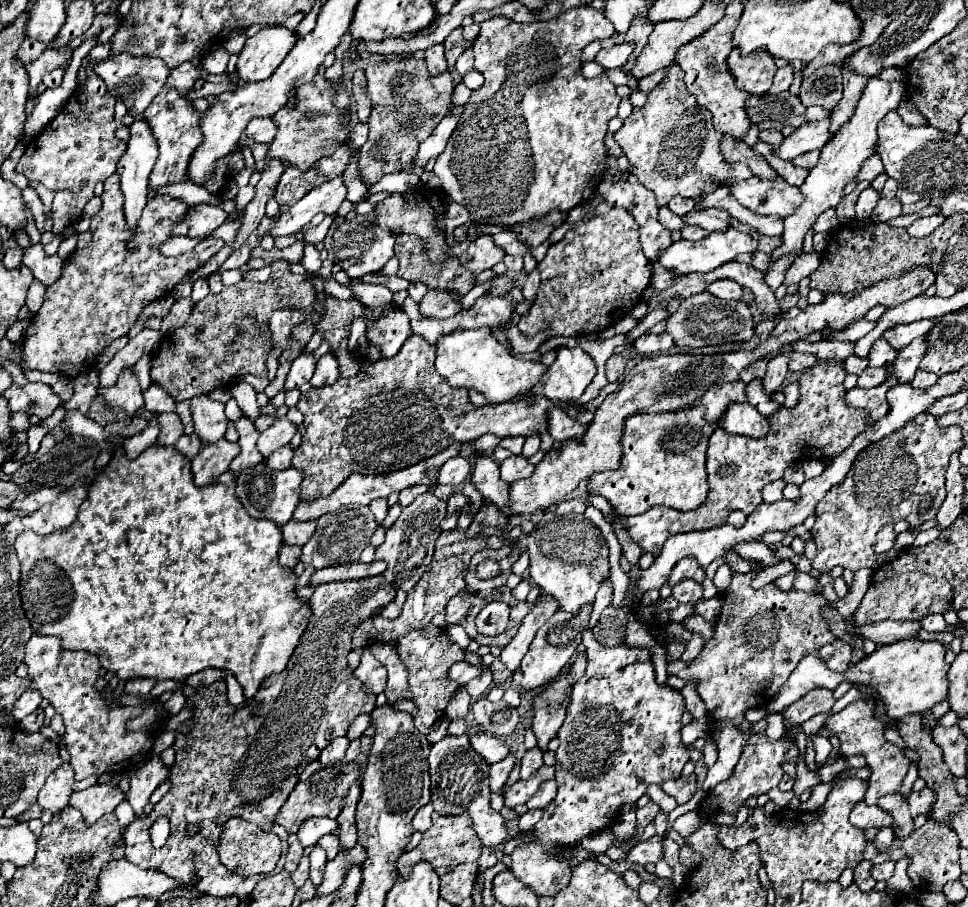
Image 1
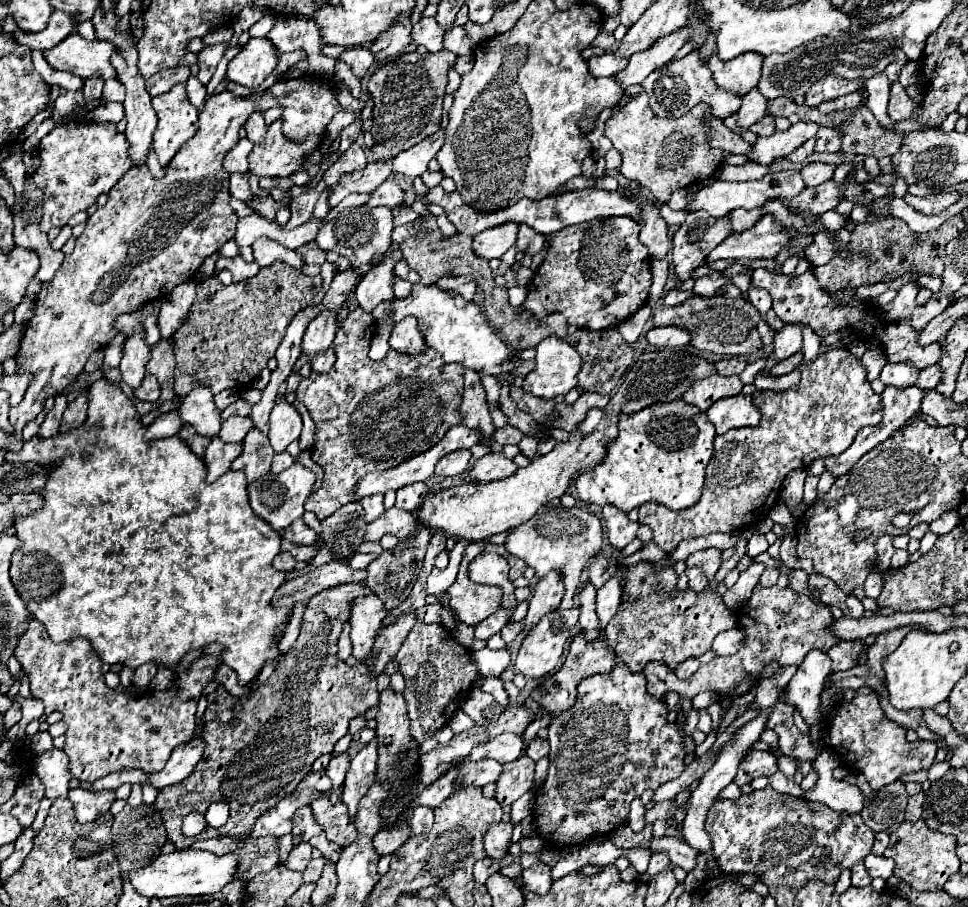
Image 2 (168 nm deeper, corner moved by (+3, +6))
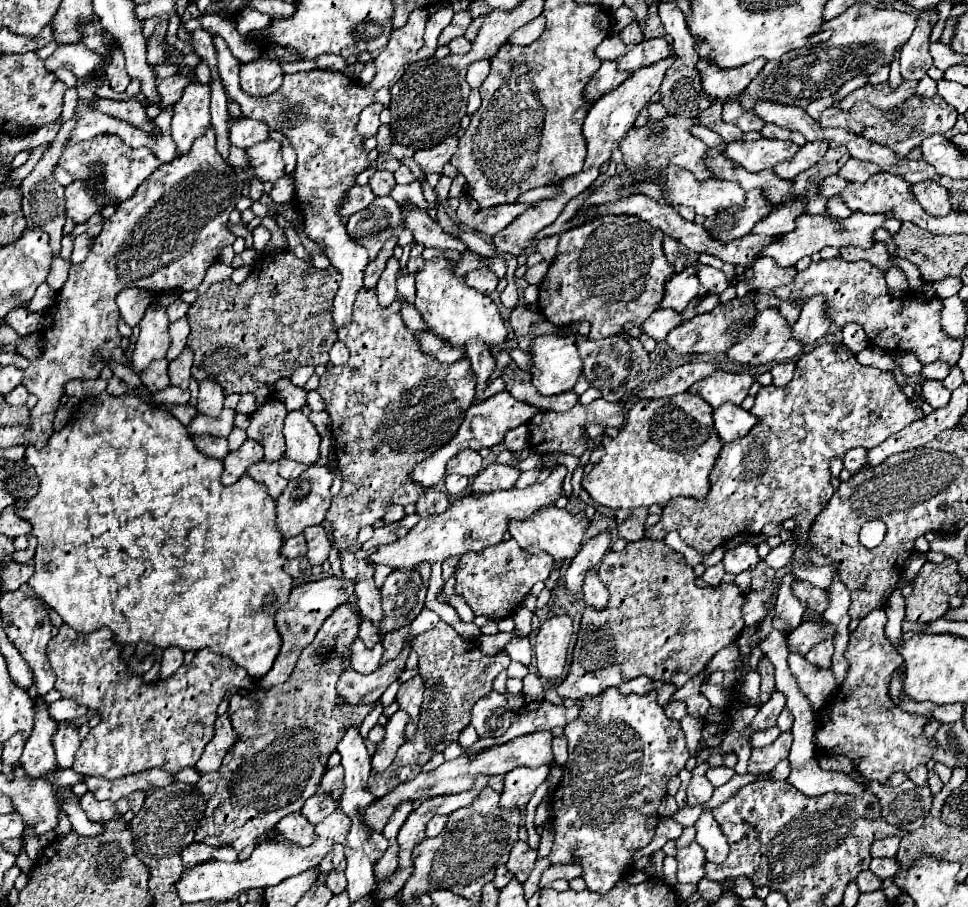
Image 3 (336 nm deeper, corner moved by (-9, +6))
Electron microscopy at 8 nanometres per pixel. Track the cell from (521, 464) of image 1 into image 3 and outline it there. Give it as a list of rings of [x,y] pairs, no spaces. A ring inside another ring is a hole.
[[[492,463],[486,469],[482,469],[474,483],[472,483],[472,495],[482,495],[482,493],[490,493],[490,491],[500,491],[500,489],[510,489],[514,487],[516,479],[518,479],[518,471],[510,465],[498,465]]]

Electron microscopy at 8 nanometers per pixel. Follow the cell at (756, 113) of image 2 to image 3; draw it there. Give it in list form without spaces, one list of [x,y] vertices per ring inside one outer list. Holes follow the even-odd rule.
[[[744,111],[744,115],[742,115],[742,117],[738,117],[736,127],[738,127],[738,129],[742,129],[742,131],[760,131],[760,129],[764,127],[764,121],[762,121],[762,119],[758,119],[758,117],[754,117],[754,113]]]

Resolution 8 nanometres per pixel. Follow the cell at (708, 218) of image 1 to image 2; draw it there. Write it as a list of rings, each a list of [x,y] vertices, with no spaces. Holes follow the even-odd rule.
[[[736,209],[730,215],[726,215],[732,223],[732,231],[744,231],[748,227],[752,227],[760,217],[762,211],[760,209],[752,209],[752,211],[744,211],[744,209]]]

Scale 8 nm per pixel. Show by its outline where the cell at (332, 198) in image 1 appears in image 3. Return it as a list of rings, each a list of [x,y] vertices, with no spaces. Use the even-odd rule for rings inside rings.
[[[452,135],[452,137],[448,137],[446,141],[442,141],[440,145],[432,147],[432,149],[418,151],[414,155],[414,159],[420,163],[424,173],[440,173],[442,167],[452,159],[456,149],[458,149],[458,137]]]

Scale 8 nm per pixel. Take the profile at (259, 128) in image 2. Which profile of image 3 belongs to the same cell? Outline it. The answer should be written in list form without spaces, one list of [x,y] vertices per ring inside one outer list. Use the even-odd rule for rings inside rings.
[[[240,117],[230,127],[230,143],[240,149],[248,149],[264,139],[268,139],[268,125],[264,121]]]

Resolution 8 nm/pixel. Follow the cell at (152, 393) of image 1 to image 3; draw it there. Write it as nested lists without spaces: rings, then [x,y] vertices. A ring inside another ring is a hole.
[[[152,361],[152,365],[148,365],[148,369],[138,373],[144,387],[148,387],[152,393],[162,391],[164,387],[170,385],[170,377],[168,377],[168,361]]]

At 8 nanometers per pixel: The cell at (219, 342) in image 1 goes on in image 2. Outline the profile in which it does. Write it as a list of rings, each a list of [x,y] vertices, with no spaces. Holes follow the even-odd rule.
[[[282,261],[262,267],[256,277],[242,283],[222,285],[216,275],[200,281],[186,321],[172,335],[176,395],[184,397],[198,385],[206,385],[212,393],[220,393],[224,389],[240,389],[252,383],[266,367],[268,359],[274,357],[292,317],[308,307],[320,289],[320,275],[308,277]]]

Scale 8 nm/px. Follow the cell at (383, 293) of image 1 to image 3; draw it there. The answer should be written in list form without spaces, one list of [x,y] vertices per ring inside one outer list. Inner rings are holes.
[[[434,257],[416,271],[416,309],[422,313],[432,333],[446,339],[452,347],[464,349],[470,339],[482,339],[492,349],[506,347],[506,327],[498,307],[488,295],[468,287],[464,277],[454,273],[454,265],[452,259]]]

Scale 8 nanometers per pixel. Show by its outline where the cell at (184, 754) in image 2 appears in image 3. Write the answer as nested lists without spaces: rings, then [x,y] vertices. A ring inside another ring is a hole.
[[[224,713],[216,719],[216,735],[214,739],[206,745],[200,761],[196,763],[196,769],[200,773],[210,773],[210,771],[218,771],[222,765],[224,755],[232,749],[232,745],[236,743],[236,733],[232,729],[232,721],[230,715]]]

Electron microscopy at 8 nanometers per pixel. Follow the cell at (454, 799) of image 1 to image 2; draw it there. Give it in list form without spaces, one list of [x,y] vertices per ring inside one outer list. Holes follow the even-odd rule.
[[[498,821],[492,823],[484,833],[484,851],[492,859],[500,859],[508,851],[510,835],[514,825],[510,821]]]

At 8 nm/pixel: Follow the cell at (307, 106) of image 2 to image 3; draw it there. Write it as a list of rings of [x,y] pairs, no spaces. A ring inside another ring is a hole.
[[[416,9],[408,23],[402,29],[392,31],[388,47],[378,53],[376,61],[376,77],[370,85],[360,87],[358,81],[350,79],[340,71],[308,71],[308,73],[292,73],[284,75],[280,89],[268,97],[250,97],[240,89],[238,83],[238,67],[240,61],[230,53],[226,41],[220,35],[212,35],[216,55],[218,55],[218,75],[228,89],[230,99],[240,103],[242,115],[250,119],[260,119],[268,125],[270,131],[280,131],[290,139],[298,155],[298,165],[294,169],[294,189],[296,189],[296,203],[304,217],[306,235],[318,243],[326,257],[330,259],[332,267],[338,269],[342,275],[340,289],[334,299],[334,325],[344,327],[352,319],[352,303],[356,299],[358,289],[362,287],[364,269],[368,265],[368,251],[356,243],[340,217],[340,207],[346,199],[346,193],[356,185],[356,177],[368,169],[368,151],[362,147],[364,137],[356,133],[360,111],[374,103],[374,95],[382,87],[390,87],[398,81],[404,67],[416,55],[416,51],[424,45],[424,25],[428,19],[426,9]]]

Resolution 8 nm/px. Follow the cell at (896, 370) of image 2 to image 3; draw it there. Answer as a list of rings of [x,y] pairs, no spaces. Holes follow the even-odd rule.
[[[934,361],[934,363],[930,363],[930,365],[924,365],[924,369],[922,369],[922,377],[924,379],[938,379],[938,381],[942,381],[948,373],[950,373],[950,365],[948,363],[944,363],[944,361]]]

